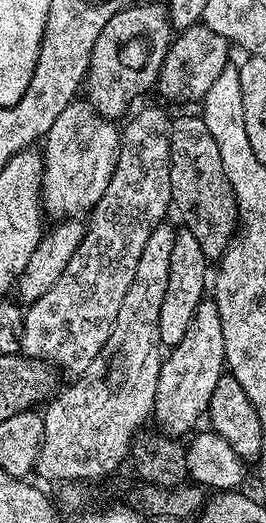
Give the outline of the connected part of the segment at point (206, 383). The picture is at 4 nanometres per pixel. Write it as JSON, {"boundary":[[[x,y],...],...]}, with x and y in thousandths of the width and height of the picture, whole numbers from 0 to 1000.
{"boundary":[[[774,570],[733,593],[718,623],[703,623],[703,639],[688,639],[688,654],[632,667],[605,690],[571,793],[571,801],[590,803],[586,816],[632,834],[669,837],[692,836],[692,826],[722,828],[744,816],[741,801],[782,790],[793,753],[808,753],[808,738],[846,709],[838,623],[823,616],[816,576]]]}

